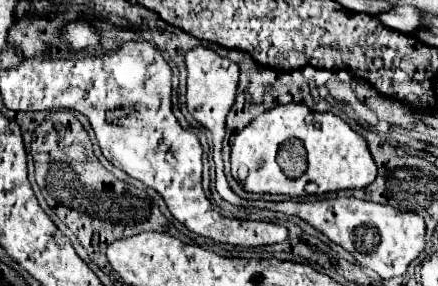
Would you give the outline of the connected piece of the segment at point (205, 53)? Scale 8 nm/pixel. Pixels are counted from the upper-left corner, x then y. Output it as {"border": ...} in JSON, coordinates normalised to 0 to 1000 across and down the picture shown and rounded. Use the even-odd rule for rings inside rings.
{"border":[[[441,164],[427,178],[422,192],[422,220],[427,220],[427,360],[432,360],[432,395],[459,430],[468,437],[482,472],[486,472],[486,563],[495,577],[495,675],[514,696],[514,605],[509,605],[509,556],[505,556],[505,493],[514,479],[514,262],[523,262],[523,304],[532,304],[532,290],[541,290],[541,262],[546,262],[546,234],[518,206],[505,199],[500,185],[491,185],[477,164]]]}

